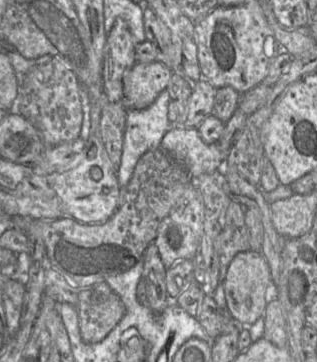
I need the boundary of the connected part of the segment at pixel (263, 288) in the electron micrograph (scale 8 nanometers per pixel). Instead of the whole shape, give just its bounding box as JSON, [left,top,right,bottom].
[223,252,273,327]

